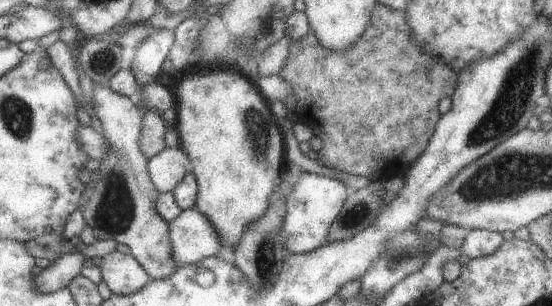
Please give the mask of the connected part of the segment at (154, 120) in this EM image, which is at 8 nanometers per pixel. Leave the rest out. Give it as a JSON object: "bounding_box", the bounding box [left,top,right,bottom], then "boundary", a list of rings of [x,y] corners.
{"bounding_box":[138,109,166,160],"boundary":[[[151,109],[144,112],[139,129],[138,147],[147,160],[165,148],[163,137],[166,131],[161,114]]]}

